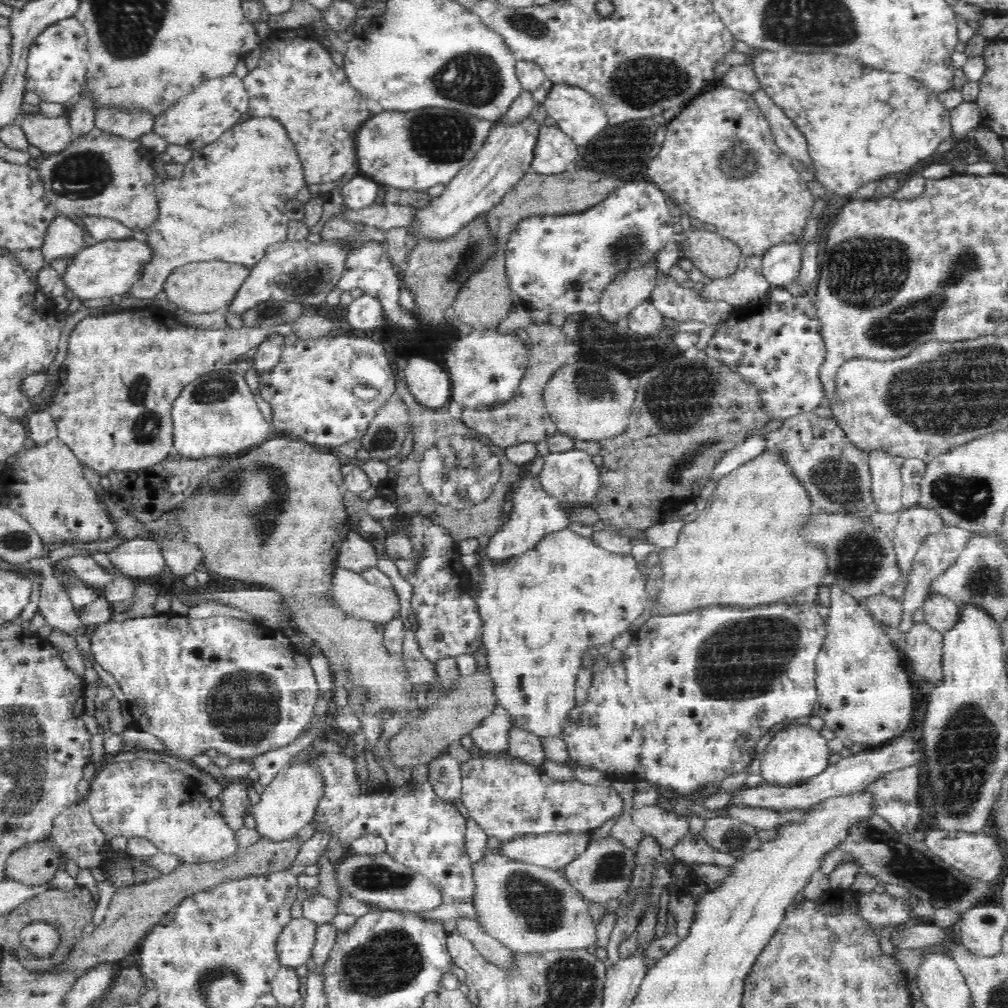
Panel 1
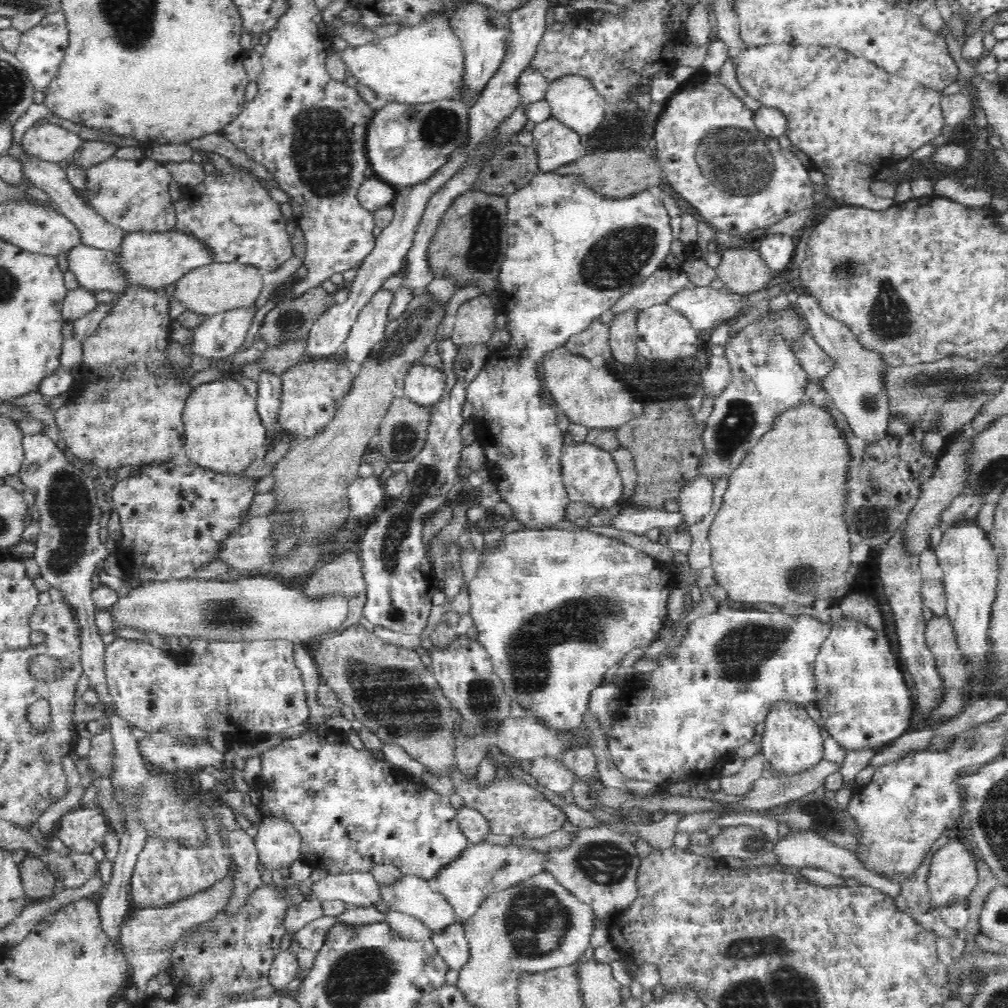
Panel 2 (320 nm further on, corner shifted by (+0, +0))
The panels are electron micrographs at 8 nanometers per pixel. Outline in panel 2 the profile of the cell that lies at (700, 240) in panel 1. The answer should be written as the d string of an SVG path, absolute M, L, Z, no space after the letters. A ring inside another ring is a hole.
M736 247L720 250L719 253L722 255L722 260L715 268L717 278L723 282L724 287L734 292L753 293L776 281L756 250Z

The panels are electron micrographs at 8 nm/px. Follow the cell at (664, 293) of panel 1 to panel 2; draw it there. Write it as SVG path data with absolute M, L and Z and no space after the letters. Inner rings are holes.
M680 266L662 267L644 280L640 286L623 294L618 302L609 308L610 312L619 314L620 311L630 307L646 310L656 304L664 304L670 296L684 289L688 282L688 275Z

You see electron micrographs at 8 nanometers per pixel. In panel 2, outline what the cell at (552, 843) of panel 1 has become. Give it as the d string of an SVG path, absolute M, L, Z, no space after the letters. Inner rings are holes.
M487 842L476 843L466 848L452 864L448 864L432 884L454 907L456 921L463 923L474 914L490 891L508 888L534 874L543 872L548 860L550 860L548 851L540 852L530 846L517 846L512 843L508 846Z

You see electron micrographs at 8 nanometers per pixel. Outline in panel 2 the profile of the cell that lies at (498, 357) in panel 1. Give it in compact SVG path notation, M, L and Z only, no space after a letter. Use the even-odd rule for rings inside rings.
M539 173L525 188L518 190L515 194L507 196L507 241L508 249L506 259L501 266L500 289L502 289L502 300L506 306L507 325L506 330L510 332L512 338L509 345L499 350L490 357L487 364L484 365L479 373L470 381L466 387L466 403L470 402L473 408L472 422L477 430L477 441L484 447L486 456L486 468L490 473L490 481L496 485L497 492L502 502L506 502L512 510L513 520L520 522L529 530L554 529L554 526L562 520L566 520L566 508L570 500L567 499L567 492L563 486L561 473L559 470L559 456L562 452L562 445L565 440L556 421L556 408L551 406L549 400L545 398L542 392L542 386L538 379L538 364L542 363L543 356L550 351L564 346L564 343L575 334L588 328L588 325L606 312L613 304L618 302L626 292L632 288L640 286L650 275L653 275L658 269L662 268L671 254L674 234L670 226L670 216L666 210L665 203L660 199L656 190L644 190L636 192L632 196L616 198L604 198L594 196L592 191L588 191L576 177L562 177L550 173Z

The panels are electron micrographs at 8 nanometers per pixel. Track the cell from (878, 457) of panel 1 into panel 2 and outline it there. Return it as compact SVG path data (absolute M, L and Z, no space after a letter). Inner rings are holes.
M797 289L796 297L795 306L799 308L801 316L806 319L809 333L822 349L830 354L830 358L833 360L830 374L826 374L821 383L824 384L832 403L846 415L846 421L856 436L872 442L872 444L884 440L888 436L889 424L888 397L883 394L886 364L879 359L875 352L862 348L862 345L855 340L854 333L850 332L845 324L827 318L827 314L823 311L818 299L808 290Z

